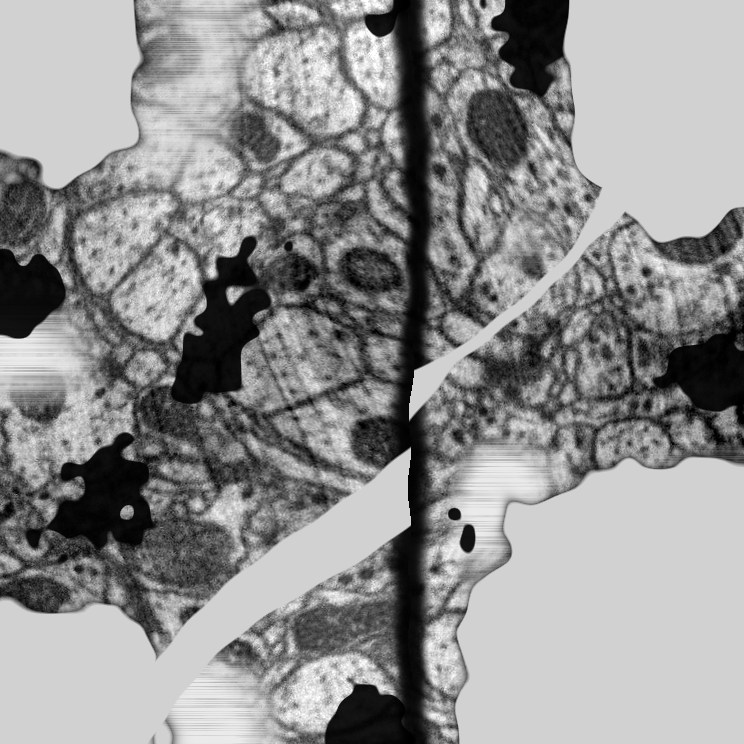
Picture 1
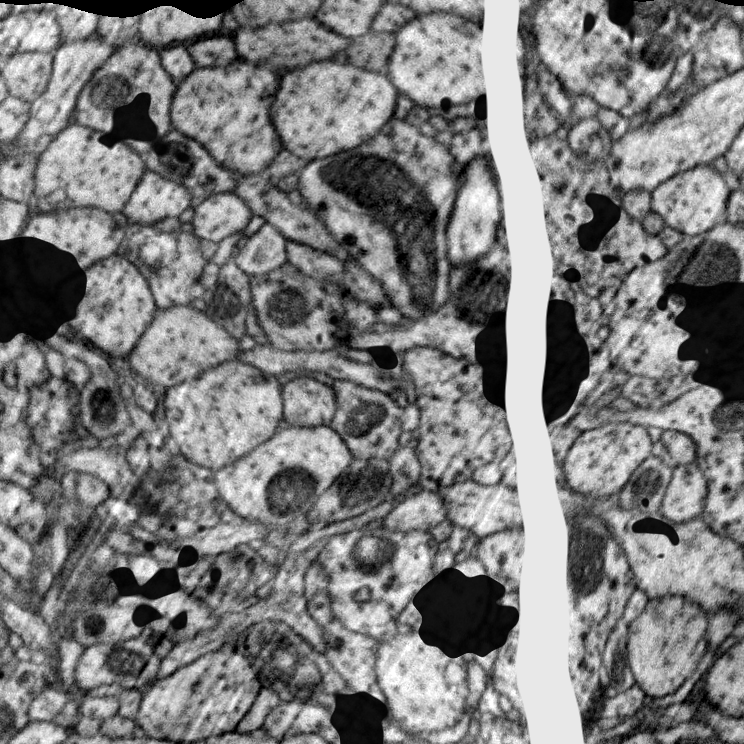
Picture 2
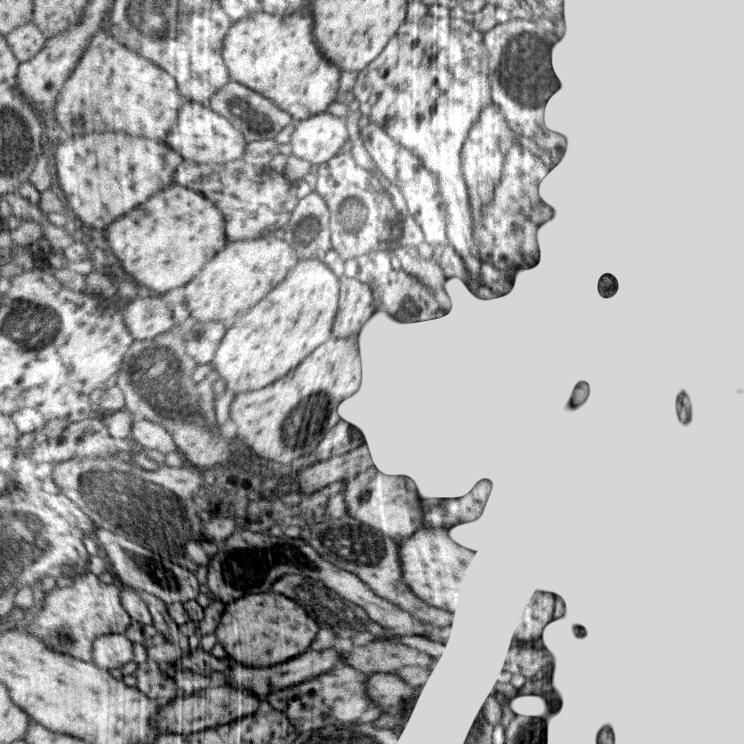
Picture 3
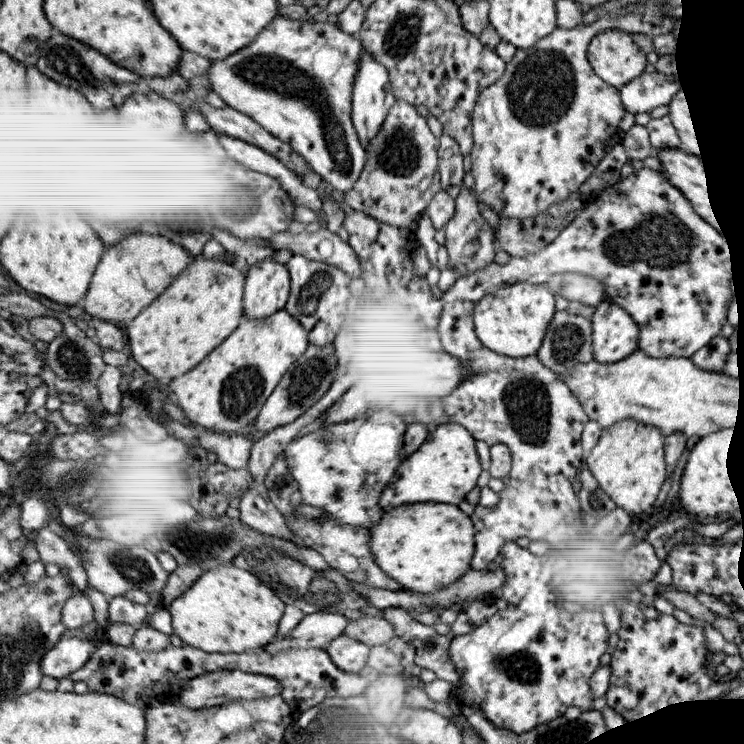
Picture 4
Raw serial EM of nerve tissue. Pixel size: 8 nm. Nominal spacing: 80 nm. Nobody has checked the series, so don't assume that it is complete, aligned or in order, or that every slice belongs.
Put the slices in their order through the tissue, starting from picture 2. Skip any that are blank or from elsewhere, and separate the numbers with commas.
2, 4, 1, 3

